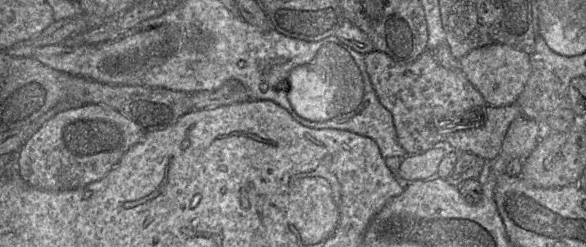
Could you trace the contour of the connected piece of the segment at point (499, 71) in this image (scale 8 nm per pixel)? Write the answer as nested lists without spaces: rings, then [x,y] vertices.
[[[490,44],[473,49],[459,62],[461,70],[482,94],[487,105],[495,107],[515,103],[531,74],[530,55],[505,44]]]

